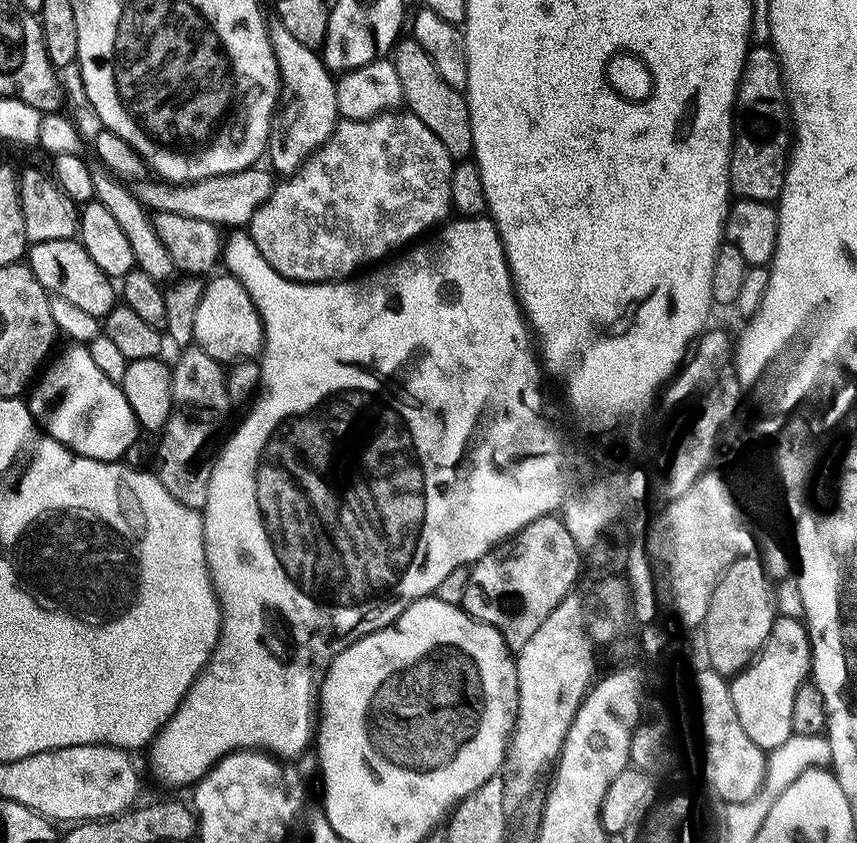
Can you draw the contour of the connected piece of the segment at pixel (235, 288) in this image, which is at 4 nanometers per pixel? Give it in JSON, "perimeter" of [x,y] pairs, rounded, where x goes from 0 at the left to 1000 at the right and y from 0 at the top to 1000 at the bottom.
{"perimeter":[[[251,327],[239,336],[238,348],[226,372],[224,402],[228,412],[245,420],[245,425],[250,425],[258,434],[302,423],[308,409],[308,386],[294,355],[271,327]]]}

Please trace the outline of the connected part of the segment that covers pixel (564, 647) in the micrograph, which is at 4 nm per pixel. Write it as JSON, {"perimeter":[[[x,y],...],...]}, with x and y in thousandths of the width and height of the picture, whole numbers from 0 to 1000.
{"perimeter":[[[663,707],[618,757],[613,770],[603,775],[606,835],[601,866],[593,886],[597,892],[597,909],[642,911],[652,900],[659,873],[697,803],[698,771],[686,752],[683,711],[676,707]]]}

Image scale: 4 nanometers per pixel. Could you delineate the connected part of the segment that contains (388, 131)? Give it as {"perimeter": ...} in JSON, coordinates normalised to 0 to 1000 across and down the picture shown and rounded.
{"perimeter":[[[442,69],[420,79],[417,84],[398,89],[392,95],[392,116],[394,130],[401,141],[400,146],[393,151],[392,158],[350,198],[350,203],[344,204],[342,209],[328,212],[319,222],[313,238],[300,249],[292,265],[294,286],[301,292],[306,306],[310,306],[310,311],[315,316],[320,316],[320,320],[324,320],[324,325],[329,325],[329,330],[342,332],[349,337],[390,337],[414,329],[421,320],[428,319],[431,316],[442,314],[445,311],[452,310],[463,297],[489,286],[485,285],[489,280],[497,279],[496,281],[498,281],[501,276],[512,272],[529,255],[527,236],[525,235],[525,211],[530,198],[527,184],[520,178],[520,173],[516,173],[516,168],[511,168],[511,163],[497,151],[497,145],[492,145],[475,130],[453,133],[456,128],[468,127],[471,123],[469,97],[464,91],[460,74],[450,69]]]}

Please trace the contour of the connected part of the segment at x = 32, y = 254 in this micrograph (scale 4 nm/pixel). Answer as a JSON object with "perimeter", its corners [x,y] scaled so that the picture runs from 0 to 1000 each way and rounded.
{"perimeter":[[[89,285],[36,291],[30,304],[30,316],[54,348],[76,356],[82,363],[91,363],[96,372],[120,377],[137,364],[137,338],[124,324],[114,320],[114,316],[110,316],[109,307],[100,301],[97,289]]]}

